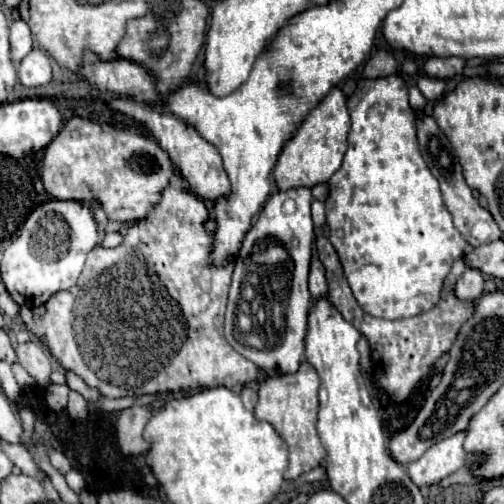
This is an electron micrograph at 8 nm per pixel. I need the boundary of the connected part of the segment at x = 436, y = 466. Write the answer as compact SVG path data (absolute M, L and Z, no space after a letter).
M464 432L454 434L428 448L420 460L408 466L408 476L412 478L412 482L416 482L416 486L420 488L436 486L446 476L472 462L476 456L468 456L462 450L462 442L464 442Z

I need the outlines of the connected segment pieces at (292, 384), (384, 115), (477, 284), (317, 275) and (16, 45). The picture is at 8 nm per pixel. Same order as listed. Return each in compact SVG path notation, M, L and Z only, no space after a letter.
M302 362L294 374L276 374L268 376L258 384L258 404L256 404L256 418L270 422L276 432L288 442L290 450L290 464L284 478L298 480L302 474L310 472L312 468L320 466L326 458L326 450L322 448L320 436L316 432L318 420L318 384L320 376L308 362Z
M392 74L392 76L384 76L384 78L368 78L368 80L360 80L354 94L348 98L348 110L350 110L350 134L348 134L348 152L344 154L344 162L340 166L340 170L330 178L328 182L328 196L324 200L326 206L326 224L330 230L330 242L334 246L334 250L338 252L338 258L342 262L346 280L352 288L354 298L358 300L360 308L376 318L386 318L386 320L400 320L400 318L410 318L410 316L418 316L422 312L432 310L438 300L440 300L440 292L444 286L444 280L454 264L454 260L464 256L464 248L468 242L464 242L462 234L456 230L456 226L452 224L452 216L444 206L442 194L440 194L440 184L436 182L436 178L432 176L432 172L428 170L418 142L416 142L416 116L408 104L408 86L404 82L404 78L400 74Z
M466 268L466 272L458 278L454 292L462 300L476 300L476 298L480 298L484 294L484 276L480 274L480 270Z
M316 256L310 262L310 294L312 294L312 302L316 302L320 296L328 294L328 286L326 286L326 278L324 278L324 266Z
M14 20L10 24L10 56L14 62L20 62L32 50L32 34L24 20Z

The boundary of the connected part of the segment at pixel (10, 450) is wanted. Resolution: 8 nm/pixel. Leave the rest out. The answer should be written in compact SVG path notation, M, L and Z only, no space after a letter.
M2 442L2 446L4 446L4 452L12 458L12 462L14 462L24 474L28 474L28 476L36 476L36 478L42 478L42 470L36 468L36 464L32 462L30 454L28 454L22 446L18 446L18 444L8 444L8 442Z

